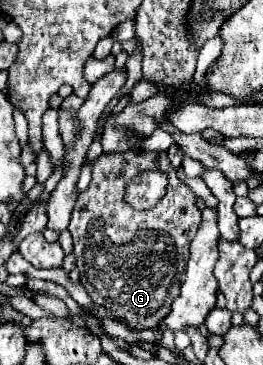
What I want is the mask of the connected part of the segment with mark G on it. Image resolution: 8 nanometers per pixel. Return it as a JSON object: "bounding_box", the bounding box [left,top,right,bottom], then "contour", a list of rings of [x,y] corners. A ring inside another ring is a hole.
{"bounding_box":[69,152,201,328],"contour":[[[125,152],[117,156],[101,154],[93,164],[93,178],[85,192],[79,192],[69,232],[73,236],[73,252],[77,256],[77,268],[81,272],[81,284],[95,304],[103,304],[113,310],[117,316],[125,318],[133,328],[153,328],[159,324],[169,312],[173,300],[179,296],[179,288],[185,280],[185,264],[189,260],[189,242],[197,234],[197,226],[201,222],[201,210],[195,206],[195,194],[187,184],[183,184],[177,176],[177,170],[169,164],[167,154],[153,152]],[[157,168],[167,174],[167,194],[159,200],[159,204],[151,210],[135,210],[125,202],[125,188],[131,178],[141,172],[149,172]]]}

